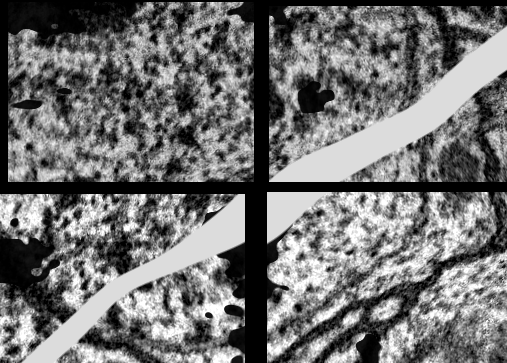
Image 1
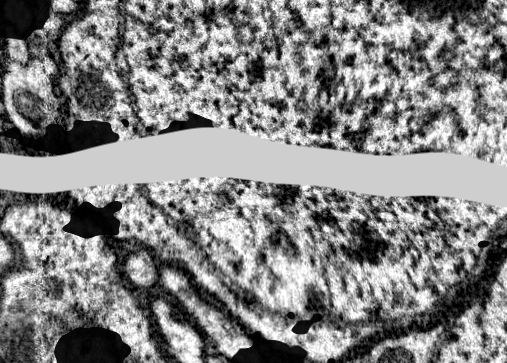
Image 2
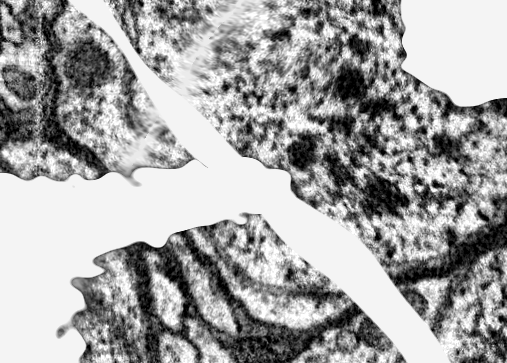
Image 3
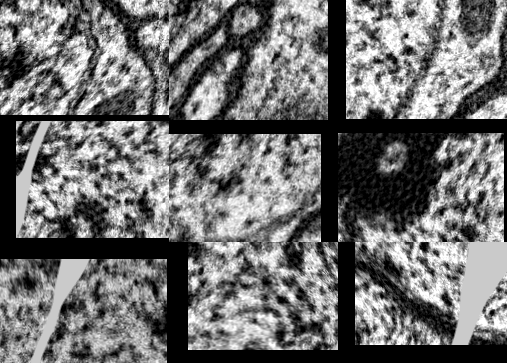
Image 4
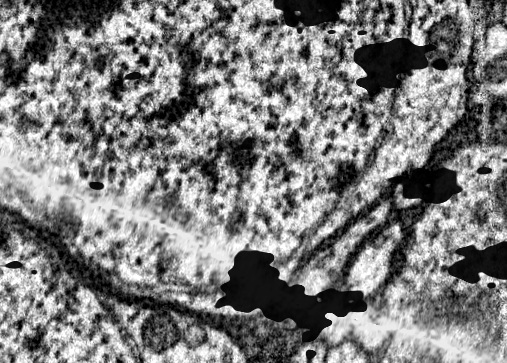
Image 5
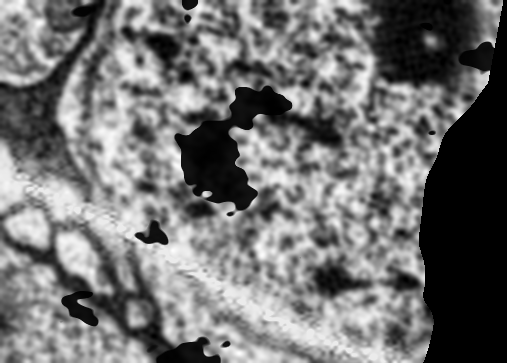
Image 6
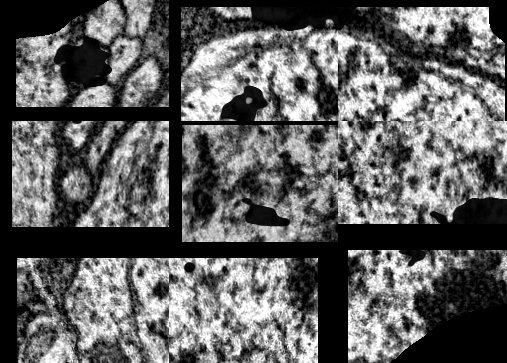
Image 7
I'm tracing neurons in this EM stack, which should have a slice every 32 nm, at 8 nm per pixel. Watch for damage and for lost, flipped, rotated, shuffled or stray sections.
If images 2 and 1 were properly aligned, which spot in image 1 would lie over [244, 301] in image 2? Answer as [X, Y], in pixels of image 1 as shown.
[291, 330]

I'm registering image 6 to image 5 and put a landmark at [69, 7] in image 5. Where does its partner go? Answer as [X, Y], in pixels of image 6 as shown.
[394, 27]

